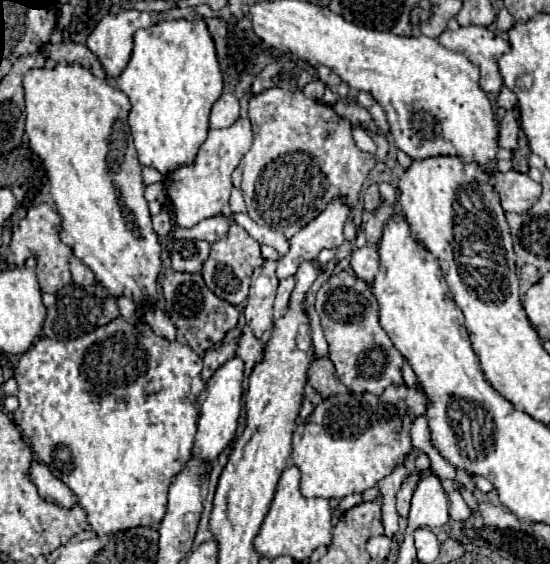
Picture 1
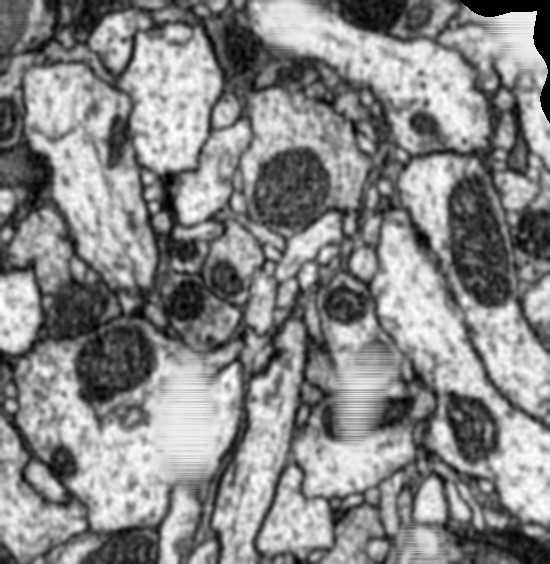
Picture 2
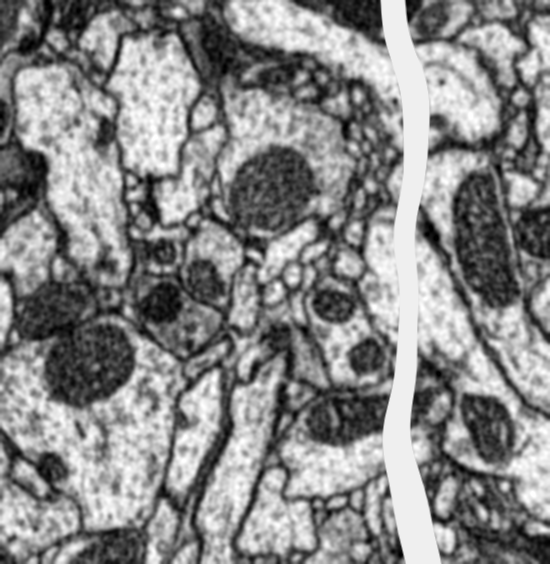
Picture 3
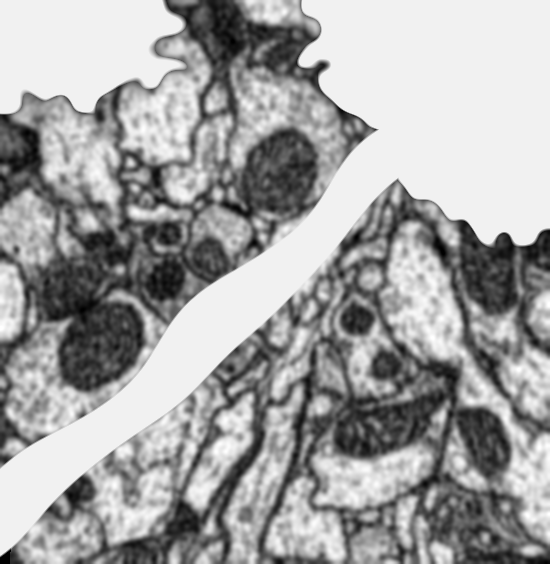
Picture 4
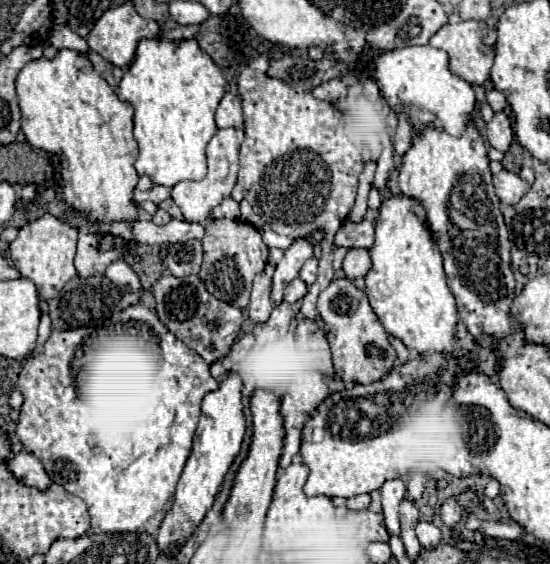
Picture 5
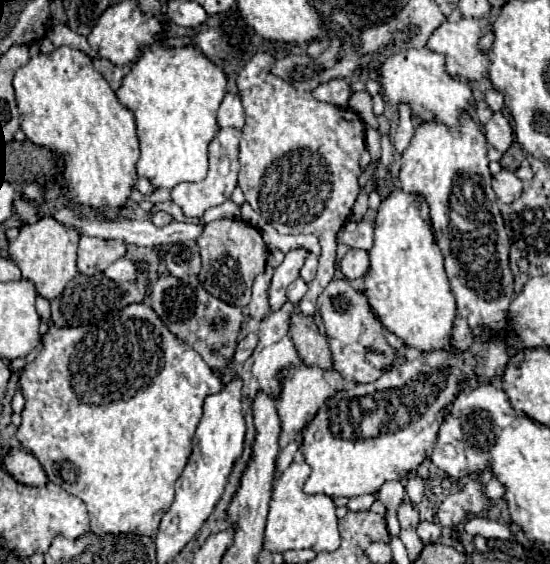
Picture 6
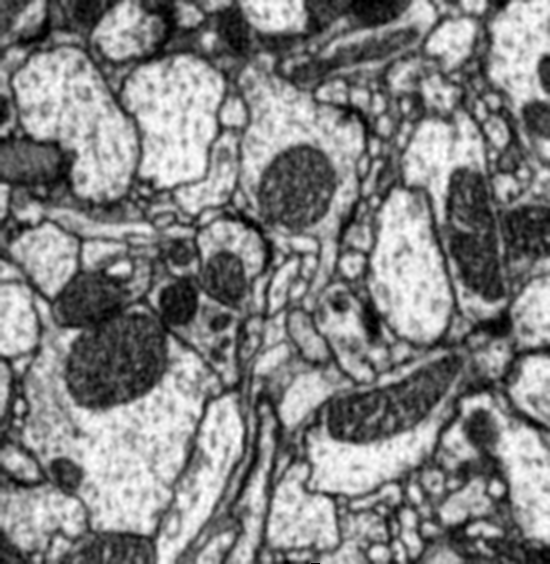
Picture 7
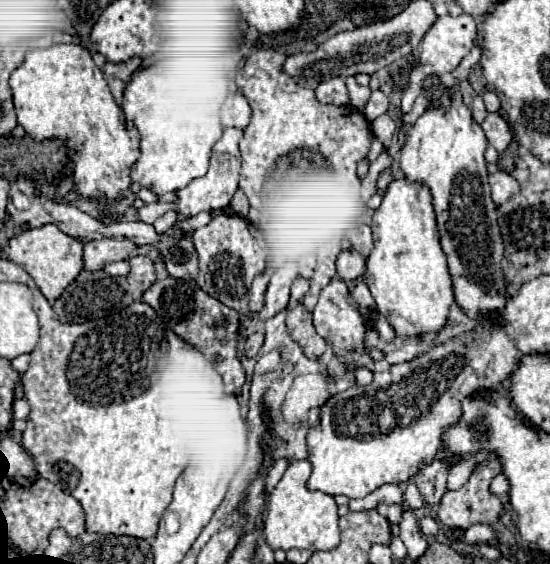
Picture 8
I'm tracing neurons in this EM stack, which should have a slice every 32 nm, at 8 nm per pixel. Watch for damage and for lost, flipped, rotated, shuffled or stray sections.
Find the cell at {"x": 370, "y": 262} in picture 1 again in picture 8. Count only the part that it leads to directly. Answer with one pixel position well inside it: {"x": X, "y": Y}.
{"x": 351, "y": 265}

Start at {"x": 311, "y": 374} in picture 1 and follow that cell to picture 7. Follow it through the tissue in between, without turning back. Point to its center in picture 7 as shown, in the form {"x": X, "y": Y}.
{"x": 313, "y": 348}

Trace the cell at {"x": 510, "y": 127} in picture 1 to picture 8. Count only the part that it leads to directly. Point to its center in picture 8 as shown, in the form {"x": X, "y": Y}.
{"x": 498, "y": 133}

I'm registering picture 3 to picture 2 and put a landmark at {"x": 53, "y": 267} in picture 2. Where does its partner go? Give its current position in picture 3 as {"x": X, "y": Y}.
{"x": 33, "y": 268}

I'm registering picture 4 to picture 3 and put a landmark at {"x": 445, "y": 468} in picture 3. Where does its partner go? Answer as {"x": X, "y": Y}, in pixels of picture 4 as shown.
{"x": 444, "y": 485}

